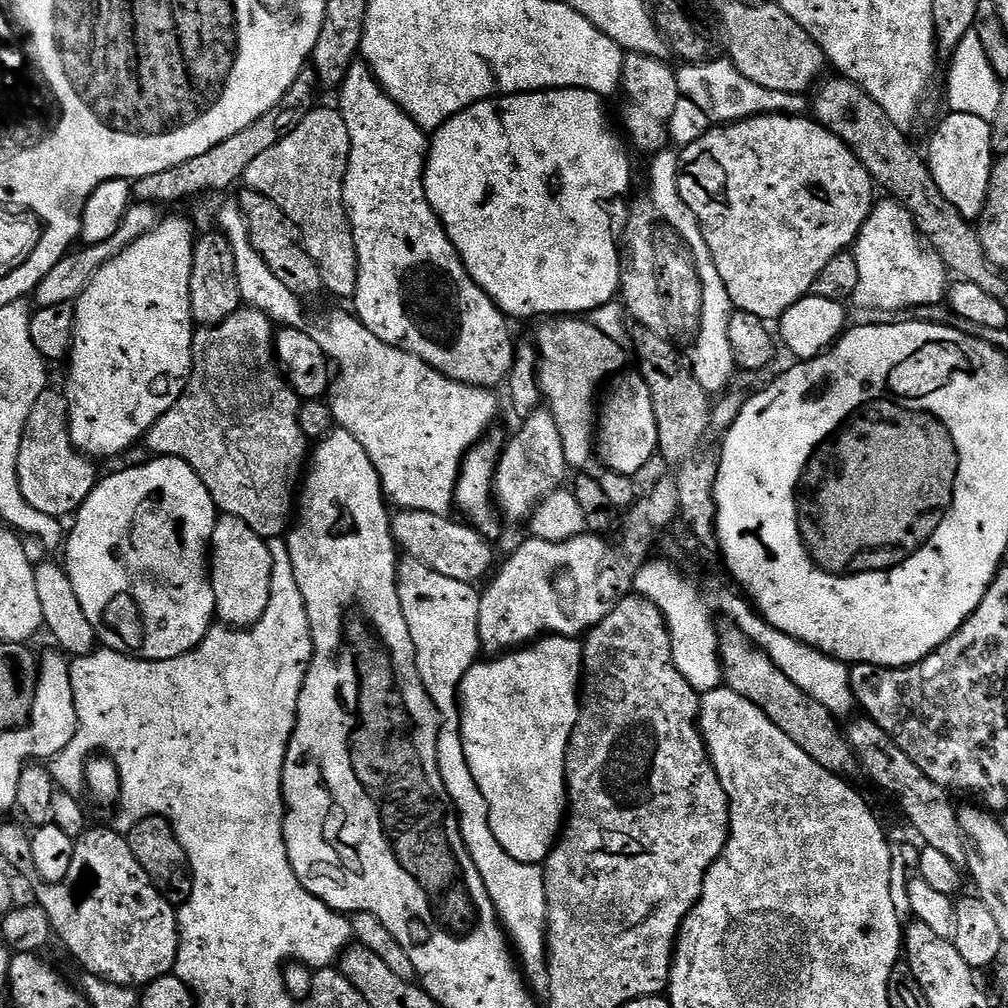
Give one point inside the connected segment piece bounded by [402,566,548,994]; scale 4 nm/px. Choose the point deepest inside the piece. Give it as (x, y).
(443, 614)

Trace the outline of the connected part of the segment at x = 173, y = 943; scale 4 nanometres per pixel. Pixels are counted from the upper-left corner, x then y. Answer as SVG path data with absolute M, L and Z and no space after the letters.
M92 830L81 836L76 845L72 876L76 880L76 888L72 882L56 882L51 886L37 887L36 898L39 907L50 918L55 939L68 947L78 963L84 964L83 971L135 990L143 989L163 976L173 975L182 935L180 923L176 920L177 909L156 889L150 874L142 870L138 858L134 858L134 850L130 850L123 835L115 830Z

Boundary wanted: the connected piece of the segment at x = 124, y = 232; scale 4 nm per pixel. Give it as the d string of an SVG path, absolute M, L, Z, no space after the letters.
M133 203L129 207L127 214L124 215L124 225L114 233L106 242L101 244L93 244L91 246L81 247L81 252L77 250L69 251L58 262L58 266L54 266L54 270L50 270L50 274L46 274L46 278L38 285L34 293L35 303L39 307L54 306L55 304L72 304L80 299L80 296L90 286L90 282L96 277L98 272L116 256L126 251L132 244L142 239L152 228L158 223L156 217L157 209L151 204Z

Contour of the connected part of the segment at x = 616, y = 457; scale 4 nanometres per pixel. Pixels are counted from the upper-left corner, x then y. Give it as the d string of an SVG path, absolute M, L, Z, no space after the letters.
M638 372L621 373L614 381L608 402L600 410L597 431L597 457L601 465L614 473L636 476L659 451L657 414L653 394L644 376Z

